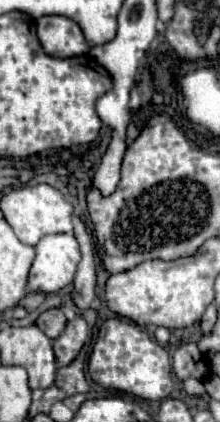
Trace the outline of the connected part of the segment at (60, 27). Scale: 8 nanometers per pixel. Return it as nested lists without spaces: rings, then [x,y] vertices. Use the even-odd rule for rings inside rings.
[[[43,16],[37,20],[37,36],[49,56],[71,58],[89,52],[89,44],[77,22],[65,16]]]

